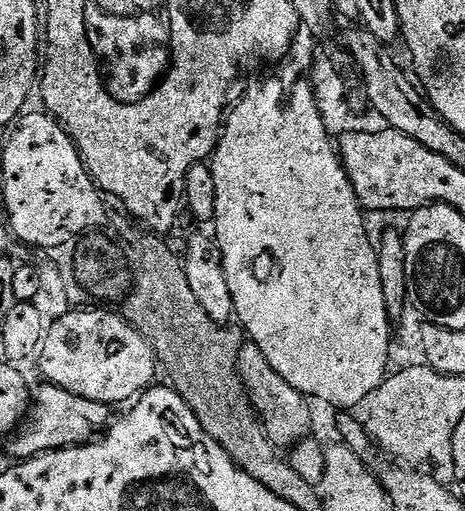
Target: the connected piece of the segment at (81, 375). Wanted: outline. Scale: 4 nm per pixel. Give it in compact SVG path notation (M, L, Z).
M106 307L78 312L82 313L64 314L47 328L38 352L43 378L82 398L109 405L137 398L145 392L155 382L158 364L154 349L142 333Z

